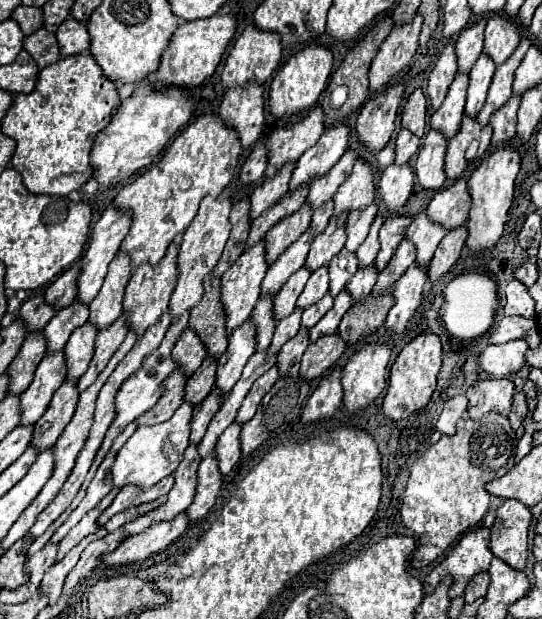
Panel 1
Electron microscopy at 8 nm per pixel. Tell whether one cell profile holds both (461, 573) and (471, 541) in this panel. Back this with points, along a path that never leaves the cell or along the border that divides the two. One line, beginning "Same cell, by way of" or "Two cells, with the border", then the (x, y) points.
Same cell, by way of (474, 553)

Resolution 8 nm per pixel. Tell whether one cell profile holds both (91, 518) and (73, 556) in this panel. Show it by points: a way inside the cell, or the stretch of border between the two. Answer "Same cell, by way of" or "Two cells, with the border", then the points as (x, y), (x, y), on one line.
Two cells, with the border (58, 560), (64, 558), (76, 544), (80, 543), (80, 540), (83, 540), (88, 534), (93, 534), (102, 526)

